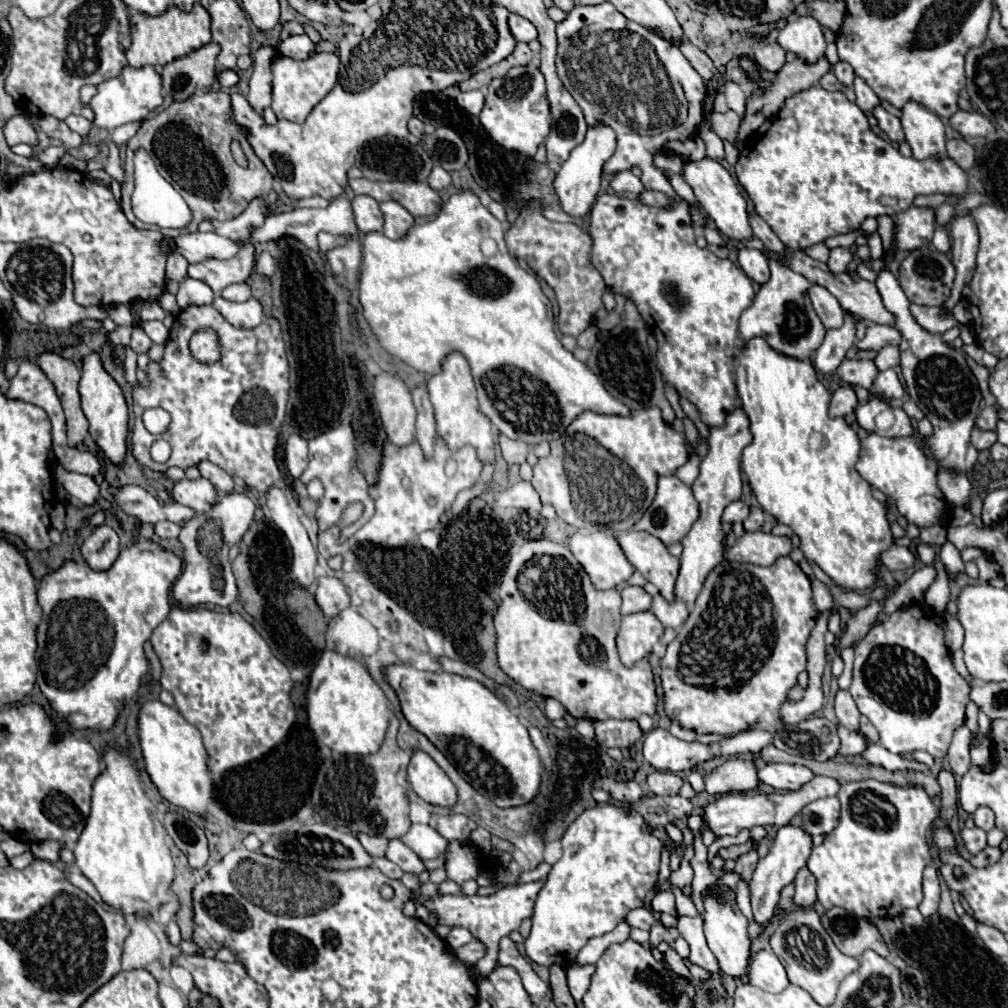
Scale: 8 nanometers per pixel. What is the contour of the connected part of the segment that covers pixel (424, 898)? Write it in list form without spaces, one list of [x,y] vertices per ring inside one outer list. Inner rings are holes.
[[[539,880],[539,882],[529,882],[529,884],[505,886],[505,888],[497,890],[491,896],[453,896],[453,894],[441,894],[439,892],[439,884],[427,882],[427,884],[421,884],[421,888],[417,892],[417,904],[427,908],[431,914],[435,914],[439,924],[467,928],[479,942],[483,942],[487,946],[487,952],[491,956],[485,956],[485,958],[481,958],[475,964],[479,968],[481,976],[487,976],[495,968],[495,964],[497,964],[499,940],[503,936],[511,934],[513,930],[517,930],[521,920],[529,918],[533,914],[535,898],[537,898],[541,888],[543,888],[543,882]]]

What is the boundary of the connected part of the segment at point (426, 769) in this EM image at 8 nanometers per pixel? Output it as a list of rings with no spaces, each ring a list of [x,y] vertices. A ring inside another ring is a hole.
[[[413,752],[407,768],[407,780],[413,792],[429,804],[451,808],[457,802],[453,782],[425,752]]]

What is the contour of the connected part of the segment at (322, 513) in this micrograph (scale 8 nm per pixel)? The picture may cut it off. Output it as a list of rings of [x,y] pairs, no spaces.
[[[335,426],[329,432],[323,432],[321,436],[309,440],[309,466],[301,474],[301,482],[307,484],[313,478],[321,478],[321,482],[325,486],[323,502],[317,508],[317,522],[319,522],[321,530],[331,528],[333,524],[337,524],[343,510],[353,502],[363,504],[363,514],[355,524],[345,526],[341,530],[341,540],[349,538],[353,532],[357,532],[373,516],[375,508],[373,508],[373,502],[369,500],[369,494],[367,494],[367,482],[365,482],[363,474],[357,470],[357,464],[355,464],[355,433],[352,426]]]

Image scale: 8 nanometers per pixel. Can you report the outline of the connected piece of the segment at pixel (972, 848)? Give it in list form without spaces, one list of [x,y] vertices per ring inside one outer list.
[[[963,828],[961,838],[963,838],[963,844],[971,856],[975,856],[977,852],[981,852],[987,846],[987,838],[981,828]]]

